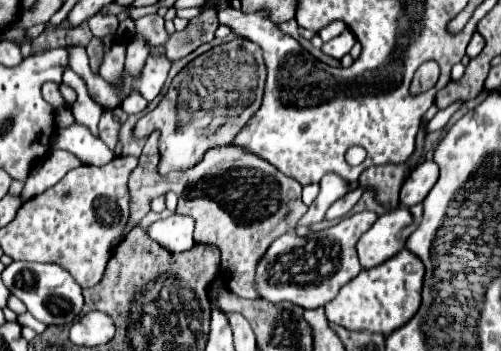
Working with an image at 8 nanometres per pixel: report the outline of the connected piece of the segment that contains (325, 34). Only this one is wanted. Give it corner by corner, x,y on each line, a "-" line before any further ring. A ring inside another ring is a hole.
334,22
334,24
330,24
330,26
326,26
324,30
320,30
318,32
318,36
324,40
324,42
330,42
332,38
336,38
336,36
340,36
342,32
346,30
346,26
342,24
342,22

